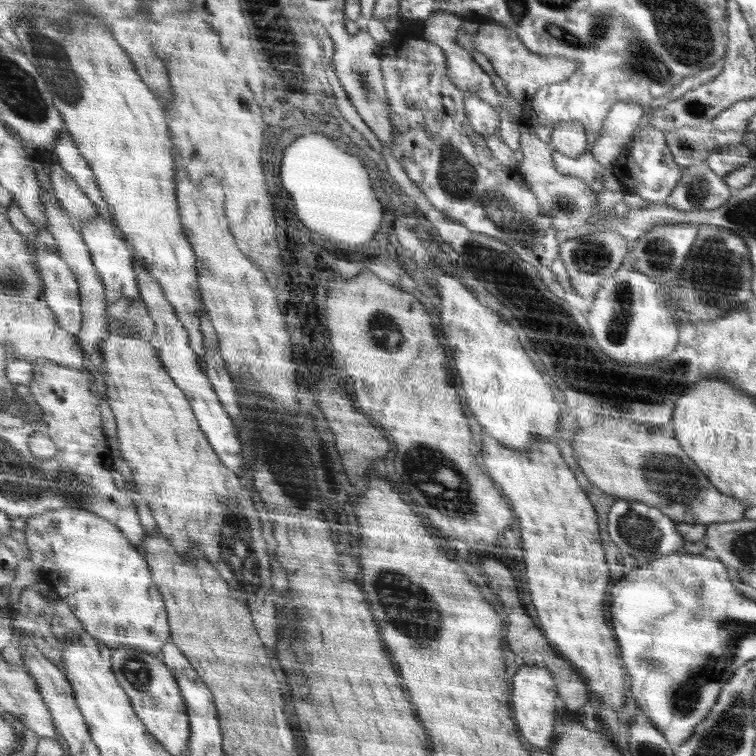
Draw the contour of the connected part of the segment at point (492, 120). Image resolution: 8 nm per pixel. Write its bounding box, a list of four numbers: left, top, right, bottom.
[462,92,500,136]

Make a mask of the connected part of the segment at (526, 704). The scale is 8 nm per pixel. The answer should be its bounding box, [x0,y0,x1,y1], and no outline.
[512,666,556,746]

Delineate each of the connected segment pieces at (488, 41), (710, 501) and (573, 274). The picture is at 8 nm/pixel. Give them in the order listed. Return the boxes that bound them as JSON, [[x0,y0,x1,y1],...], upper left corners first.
[[456,21,575,102],[571,417,750,525],[559,228,629,301]]

